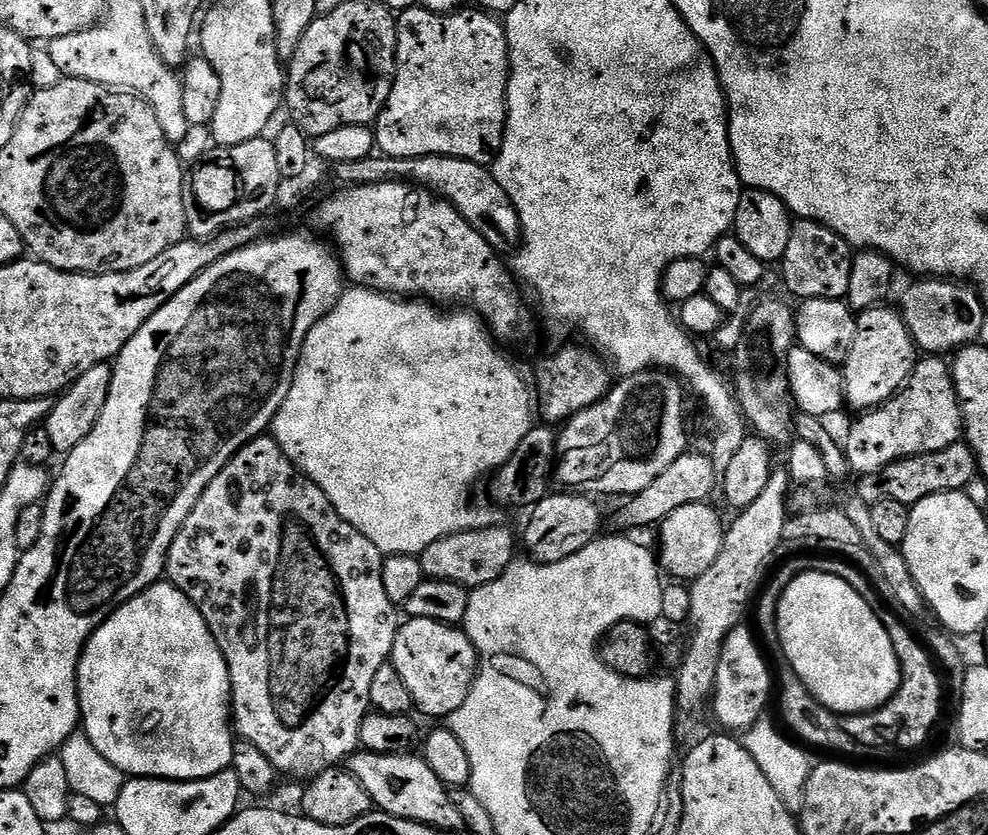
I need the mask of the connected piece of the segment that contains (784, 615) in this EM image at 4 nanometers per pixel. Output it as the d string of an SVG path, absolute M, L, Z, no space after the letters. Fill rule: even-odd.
M801 572L786 586L776 607L779 651L788 659L794 674L822 706L837 714L872 712L882 707L898 690L900 663L894 654L890 634L878 618L875 607L867 604L843 576L825 572Z

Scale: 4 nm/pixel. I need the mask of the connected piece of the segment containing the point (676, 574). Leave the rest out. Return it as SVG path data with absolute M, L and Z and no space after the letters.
M711 503L691 504L682 506L682 510L674 510L670 518L666 518L658 525L660 532L660 552L658 551L658 563L669 577L680 582L691 582L710 566L718 558L718 554L724 545L724 534L726 531L725 521L720 521L720 516L711 508Z

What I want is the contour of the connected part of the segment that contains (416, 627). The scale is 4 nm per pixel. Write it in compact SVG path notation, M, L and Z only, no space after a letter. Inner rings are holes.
M408 618L405 621L396 629L390 663L396 667L398 674L402 674L402 682L406 682L406 690L410 690L417 713L447 718L462 706L462 702L466 702L476 680L476 647L463 630L451 624L430 622L430 618Z

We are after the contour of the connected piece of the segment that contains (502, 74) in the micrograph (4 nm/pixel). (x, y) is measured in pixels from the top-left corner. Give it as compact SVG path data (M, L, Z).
M405 8L399 13L396 22L396 77L390 90L390 98L380 111L380 116L374 121L377 149L383 155L394 159L412 159L419 156L442 155L458 159L468 159L470 162L491 165L495 161L504 141L504 127L508 121L508 39L504 33L504 25L495 15L483 10L464 12L457 10L447 14L431 12L425 8Z

